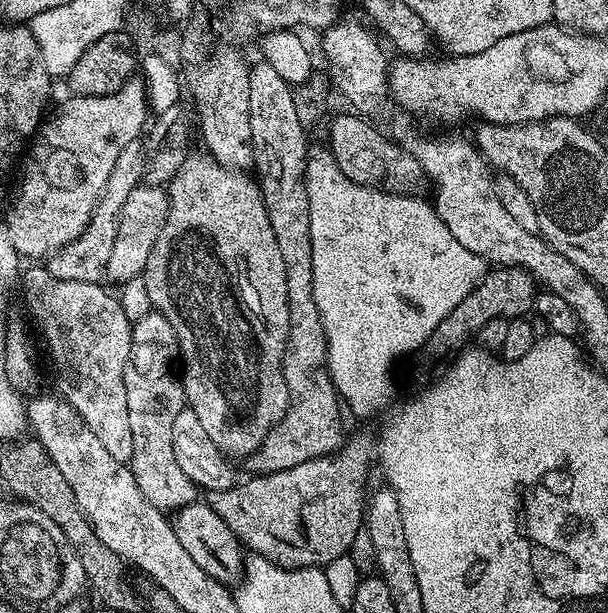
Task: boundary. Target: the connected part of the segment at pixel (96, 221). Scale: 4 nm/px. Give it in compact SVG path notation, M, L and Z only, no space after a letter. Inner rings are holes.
M138 141L125 144L125 149L121 151L121 156L105 184L103 196L91 214L87 231L46 259L46 268L49 272L53 272L53 276L61 280L85 280L98 283L104 281L107 261L113 252L113 244L117 240L119 213L125 200L129 200L129 192L133 192L133 188L140 185L145 169L145 150L142 145L139 145Z

